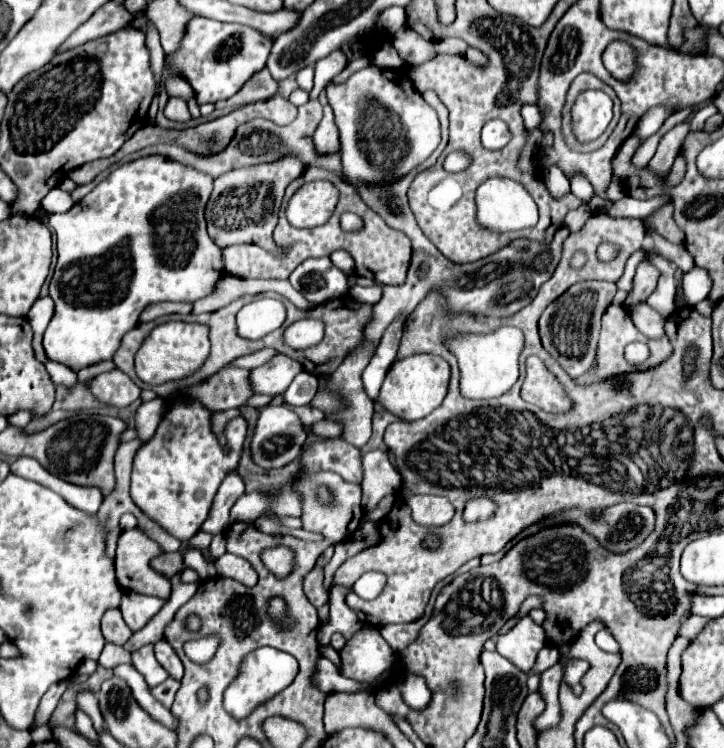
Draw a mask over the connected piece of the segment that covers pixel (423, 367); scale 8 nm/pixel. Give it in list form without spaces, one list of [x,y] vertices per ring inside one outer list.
[[[418,354],[396,360],[380,388],[378,398],[374,400],[376,406],[394,414],[400,420],[418,420],[428,416],[434,408],[438,408],[446,396],[446,384],[450,378],[450,366],[444,358],[432,354]]]

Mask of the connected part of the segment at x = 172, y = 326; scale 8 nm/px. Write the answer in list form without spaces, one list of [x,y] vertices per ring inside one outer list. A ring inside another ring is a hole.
[[[166,322],[156,326],[150,336],[144,338],[144,344],[136,352],[136,374],[146,384],[164,384],[168,380],[180,380],[206,360],[210,352],[208,326],[196,322]]]

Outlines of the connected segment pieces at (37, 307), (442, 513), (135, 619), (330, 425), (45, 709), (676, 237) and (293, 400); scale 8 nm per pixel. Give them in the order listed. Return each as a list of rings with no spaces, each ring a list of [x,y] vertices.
[[[50,296],[38,298],[28,312],[28,322],[34,330],[34,352],[36,352],[36,358],[40,362],[46,360],[46,354],[44,354],[44,348],[42,348],[42,334],[44,334],[48,322],[50,322],[52,314],[54,314],[54,302],[52,302]]]
[[[408,496],[408,506],[412,510],[412,520],[420,526],[438,528],[452,520],[454,508],[446,498],[436,496]]]
[[[124,592],[120,600],[120,610],[124,616],[124,622],[130,630],[140,630],[146,626],[146,622],[166,604],[164,598],[146,596],[138,592]]]
[[[320,420],[318,424],[312,426],[312,430],[314,430],[314,434],[318,434],[322,438],[336,438],[336,436],[340,436],[342,426],[336,422],[330,422],[330,420]]]
[[[64,680],[64,684],[58,684],[58,686],[54,684],[54,688],[48,690],[48,692],[42,696],[42,700],[40,700],[40,708],[38,708],[38,720],[36,720],[38,726],[48,724],[50,714],[54,712],[56,704],[58,704],[58,700],[60,700],[60,696],[64,694],[66,688],[68,688],[68,684],[66,684],[66,680]]]
[[[668,202],[666,206],[662,206],[658,212],[654,212],[652,216],[648,216],[648,222],[663,238],[674,244],[682,244],[685,235],[684,232],[677,226],[672,218],[674,212],[674,204]]]
[[[300,372],[290,384],[290,388],[284,392],[284,400],[290,406],[304,406],[312,402],[316,392],[318,392],[318,378],[308,372]]]

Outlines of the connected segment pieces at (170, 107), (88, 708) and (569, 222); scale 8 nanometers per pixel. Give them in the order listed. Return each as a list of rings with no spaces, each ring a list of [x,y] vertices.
[[[170,98],[166,108],[164,108],[164,116],[172,122],[188,122],[190,120],[190,112],[186,106],[186,100],[180,98]]]
[[[80,690],[76,694],[76,702],[78,702],[78,708],[84,710],[92,722],[94,722],[94,728],[96,730],[102,730],[102,714],[98,710],[98,700],[96,700],[96,694],[90,692],[90,690]]]
[[[583,204],[577,209],[568,212],[564,219],[564,225],[570,230],[570,232],[577,232],[582,229],[591,215],[592,211],[588,204]]]

